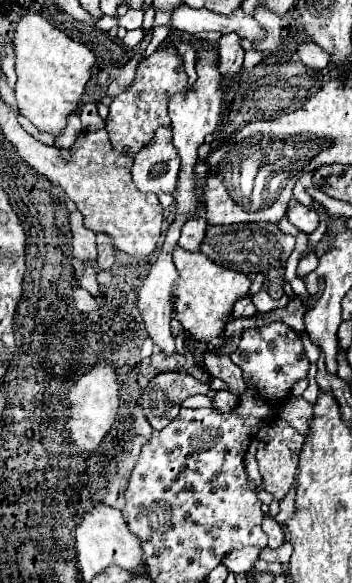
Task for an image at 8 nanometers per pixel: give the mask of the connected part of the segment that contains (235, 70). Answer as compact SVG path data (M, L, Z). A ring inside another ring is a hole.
M223 34L219 38L219 70L225 78L235 78L241 70L245 50L239 44L237 34Z

